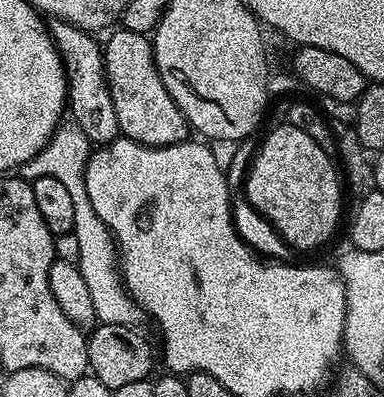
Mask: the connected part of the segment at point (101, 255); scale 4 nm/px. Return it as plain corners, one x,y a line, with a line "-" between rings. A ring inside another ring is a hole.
73,121
63,122
54,135
32,157
32,161
22,164
20,168
21,178
33,181
36,177
56,177
68,188
68,194
72,196
72,206
76,208
76,225
73,234
80,244
80,257
77,264
80,273
84,273
84,281
92,296
92,305
96,308
96,320
99,324
124,325
125,327
141,328
144,320
144,312
138,306
138,302
130,296
126,290
120,274
120,252
115,244
114,236
96,217
96,209
88,201
86,192
86,162
90,160
92,144
88,137
84,137
84,129
80,129

